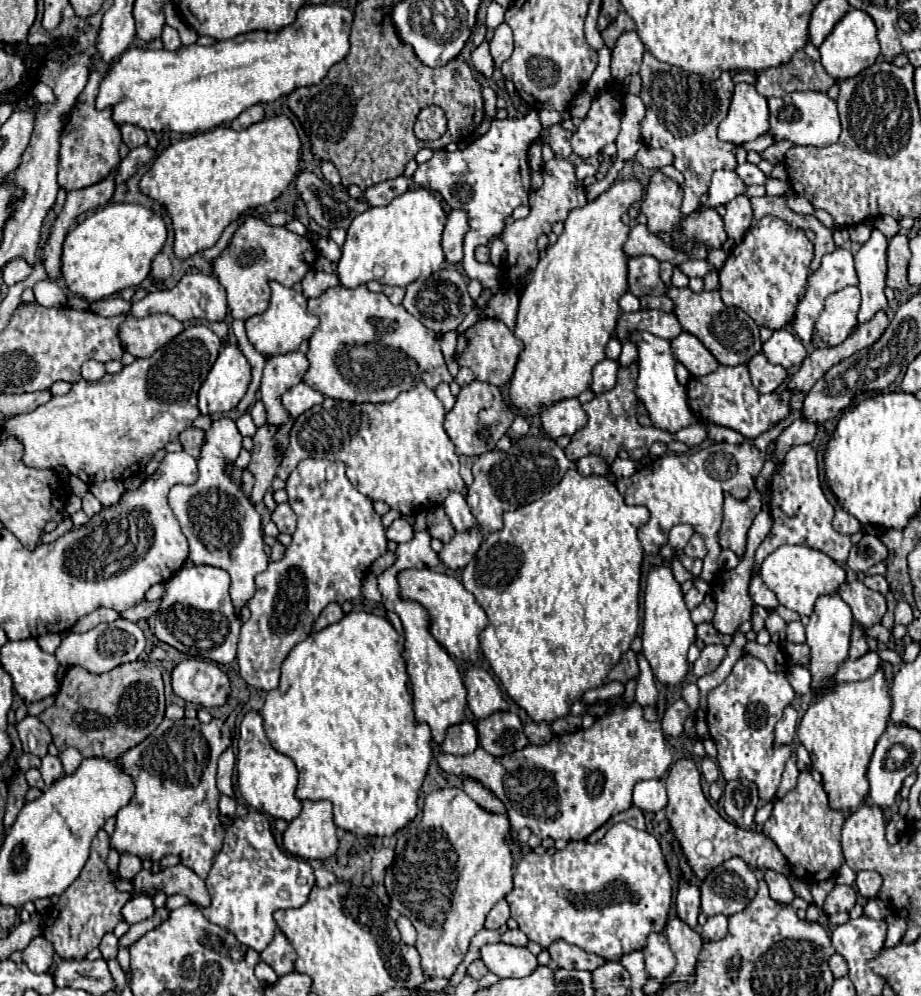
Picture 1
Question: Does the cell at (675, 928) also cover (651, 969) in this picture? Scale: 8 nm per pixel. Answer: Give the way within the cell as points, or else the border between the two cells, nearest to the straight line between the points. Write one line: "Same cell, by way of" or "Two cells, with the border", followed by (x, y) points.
Two cells, with the border (663, 932), (668, 938), (668, 943), (677, 961), (676, 968), (669, 978)

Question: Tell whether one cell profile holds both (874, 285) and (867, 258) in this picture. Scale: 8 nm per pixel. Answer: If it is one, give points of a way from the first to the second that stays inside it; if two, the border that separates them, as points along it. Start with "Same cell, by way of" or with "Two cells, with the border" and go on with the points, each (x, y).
Same cell, by way of (873, 272)

